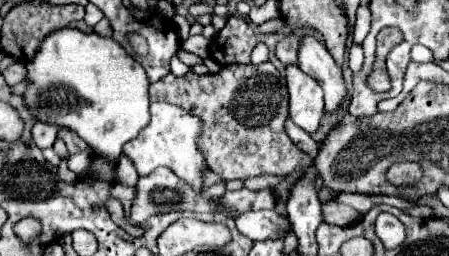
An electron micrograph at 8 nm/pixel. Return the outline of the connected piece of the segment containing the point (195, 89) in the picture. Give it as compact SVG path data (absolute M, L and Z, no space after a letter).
M264 62L260 66L224 66L218 74L208 76L196 76L192 70L180 78L168 74L164 80L150 84L150 100L180 106L202 120L204 136L200 136L198 148L204 154L208 168L222 180L246 180L258 174L302 174L314 162L314 158L296 148L284 132L284 120L288 118L288 90L284 76L272 62Z

